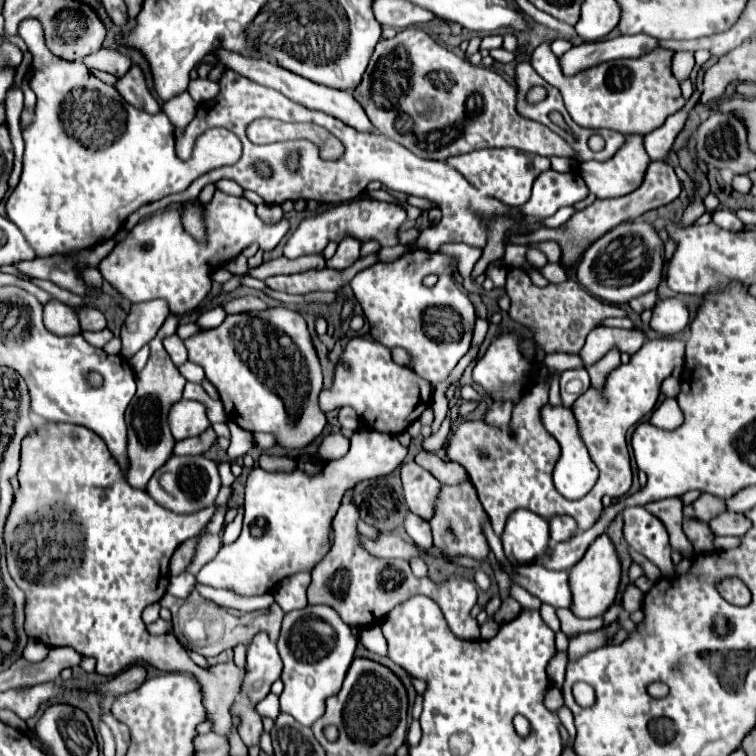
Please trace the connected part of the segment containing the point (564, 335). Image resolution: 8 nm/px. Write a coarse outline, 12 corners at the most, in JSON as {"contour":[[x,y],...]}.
{"contour":[[508,269],[510,317],[546,353],[578,353],[626,317],[576,283],[536,287]]}

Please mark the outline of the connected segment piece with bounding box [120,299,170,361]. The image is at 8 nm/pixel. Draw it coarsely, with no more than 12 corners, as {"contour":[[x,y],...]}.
{"contour":[[162,299],[134,303],[120,329],[130,361],[168,315]]}

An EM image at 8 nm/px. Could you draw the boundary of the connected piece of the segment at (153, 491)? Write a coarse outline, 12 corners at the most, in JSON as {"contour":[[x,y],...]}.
{"contour":[[172,455],[148,483],[162,507],[194,513],[220,489],[218,463]]}

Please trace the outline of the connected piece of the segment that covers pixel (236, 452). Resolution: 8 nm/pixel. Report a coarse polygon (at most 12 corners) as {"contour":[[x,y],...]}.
{"contour":[[234,421],[231,433],[228,455],[232,459],[256,449],[254,435]]}

